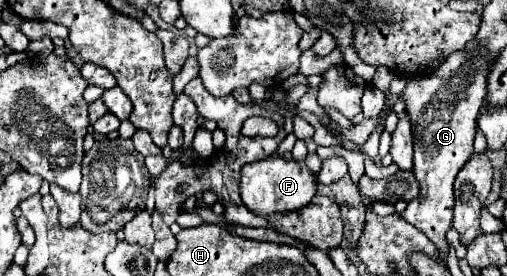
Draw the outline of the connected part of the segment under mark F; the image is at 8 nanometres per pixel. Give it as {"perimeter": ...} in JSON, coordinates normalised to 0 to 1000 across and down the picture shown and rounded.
{"perimeter":[[[531,565],[523,580],[483,594],[475,616],[475,725],[507,783],[582,768],[582,754],[598,754],[602,739],[609,739],[621,696],[625,696],[621,645],[598,587]]]}

